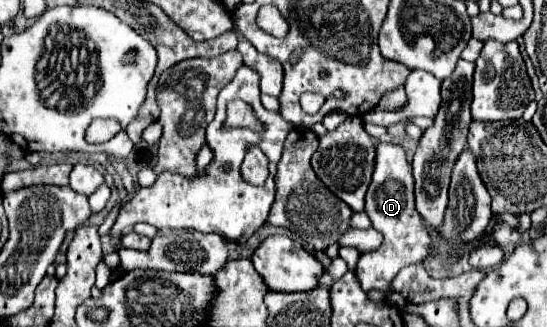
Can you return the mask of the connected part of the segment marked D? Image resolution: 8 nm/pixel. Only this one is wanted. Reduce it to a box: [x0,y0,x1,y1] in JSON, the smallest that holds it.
[355,143,429,297]

